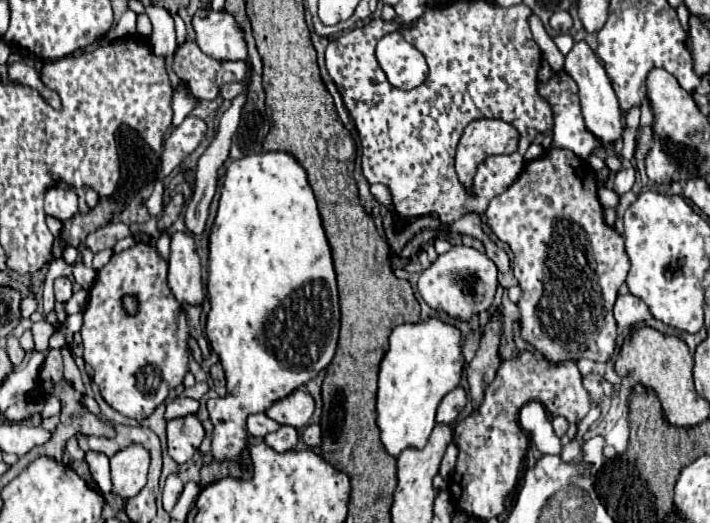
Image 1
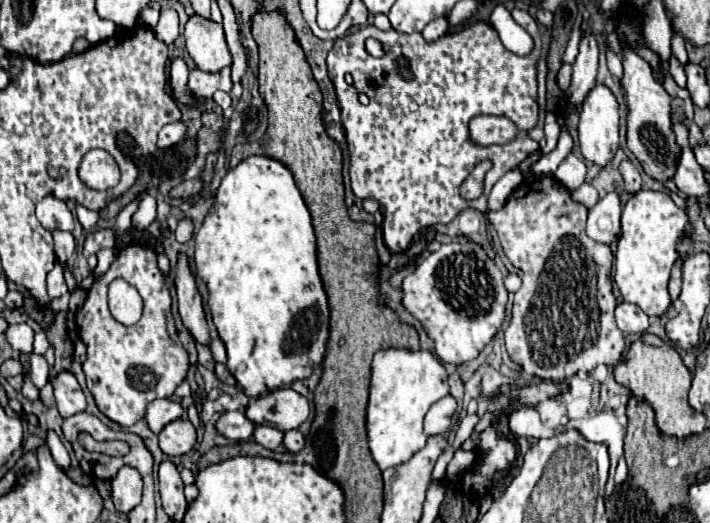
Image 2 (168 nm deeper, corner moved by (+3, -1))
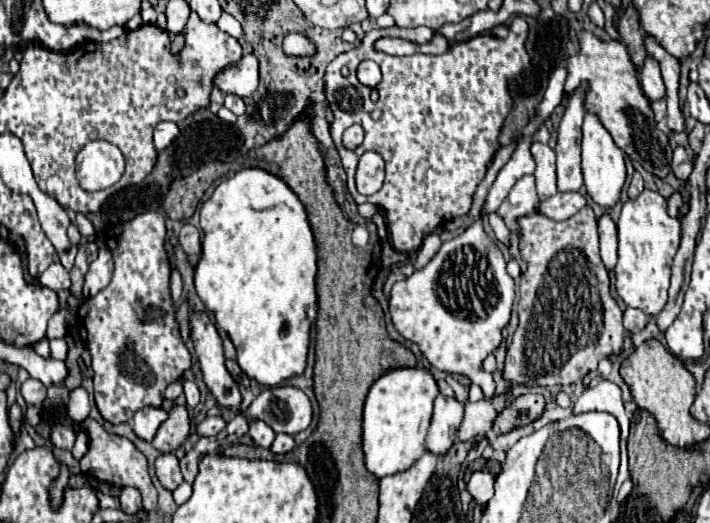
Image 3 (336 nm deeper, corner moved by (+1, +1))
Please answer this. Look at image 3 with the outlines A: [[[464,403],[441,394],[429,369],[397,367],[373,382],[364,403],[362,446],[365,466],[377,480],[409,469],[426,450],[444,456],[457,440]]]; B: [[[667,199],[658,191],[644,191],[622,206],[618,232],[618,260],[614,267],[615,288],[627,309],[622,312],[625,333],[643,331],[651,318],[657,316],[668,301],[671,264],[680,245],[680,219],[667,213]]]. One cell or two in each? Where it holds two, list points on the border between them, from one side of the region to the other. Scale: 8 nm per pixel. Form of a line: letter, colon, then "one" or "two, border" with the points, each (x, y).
A: two, border (440, 393), (433, 401), (429, 426), (424, 436), (424, 447), (426, 449)
B: two, border (627, 306), (640, 308), (651, 317)

